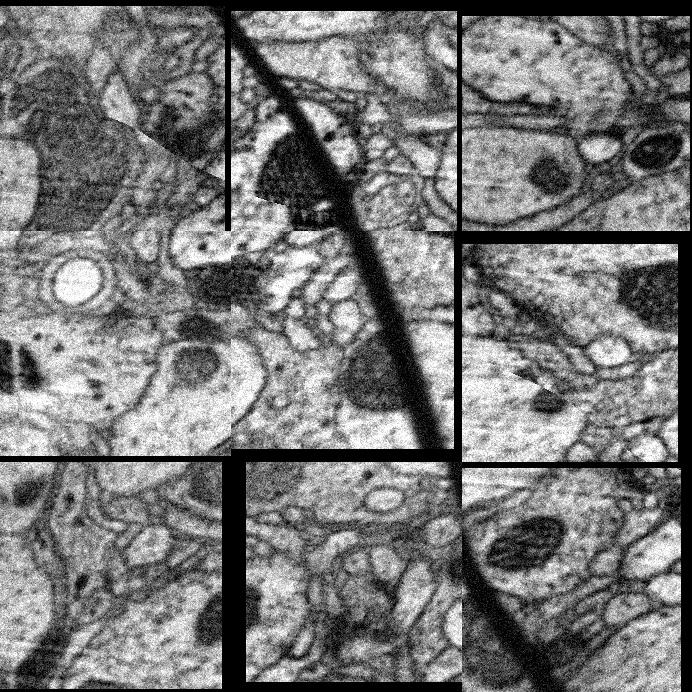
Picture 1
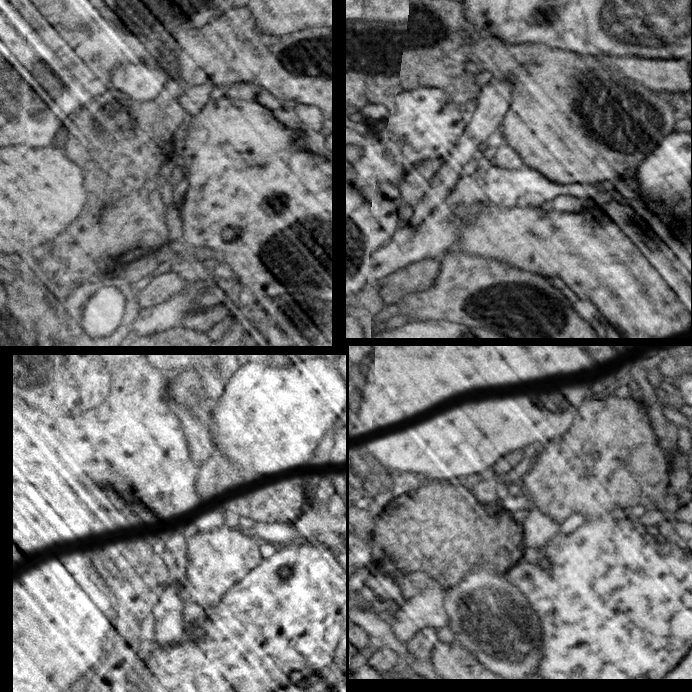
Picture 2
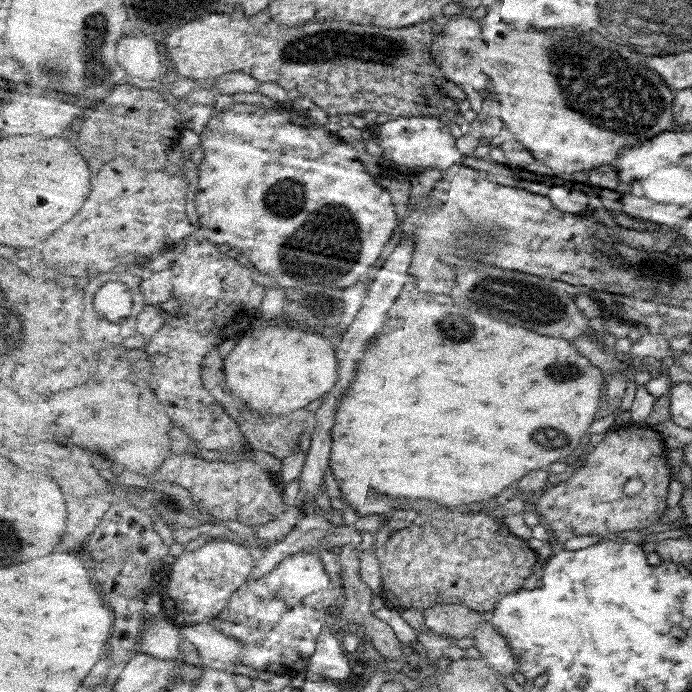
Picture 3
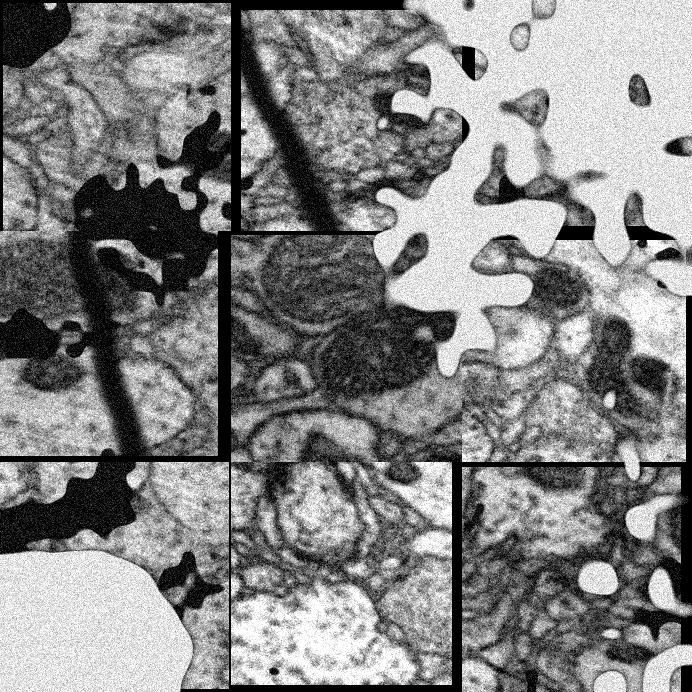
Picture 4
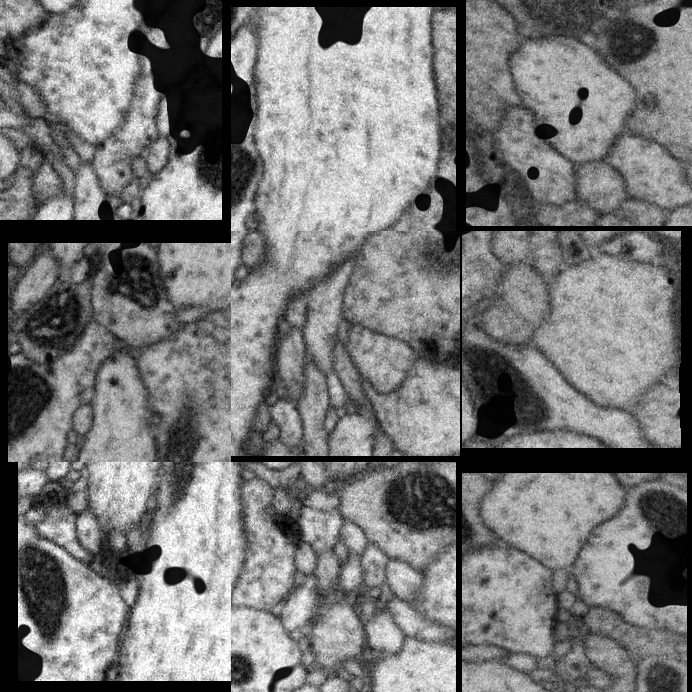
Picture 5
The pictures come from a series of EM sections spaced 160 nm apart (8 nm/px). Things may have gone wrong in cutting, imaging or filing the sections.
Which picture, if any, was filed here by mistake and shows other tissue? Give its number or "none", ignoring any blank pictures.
5

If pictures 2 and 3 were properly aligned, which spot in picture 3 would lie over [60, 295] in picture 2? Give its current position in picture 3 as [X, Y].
[68, 285]

